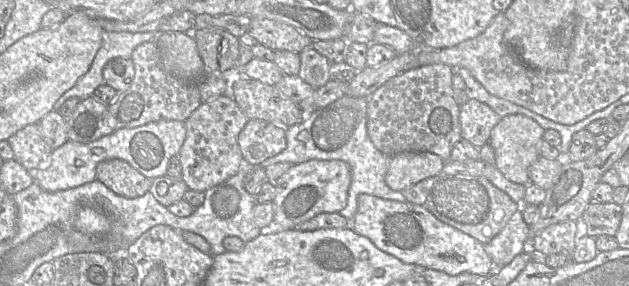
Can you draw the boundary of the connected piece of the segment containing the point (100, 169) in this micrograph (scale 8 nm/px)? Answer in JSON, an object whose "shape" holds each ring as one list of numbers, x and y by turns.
{"shape":[[121,159,104,160,96,166,96,179,114,193,136,198,150,190,152,180]]}

